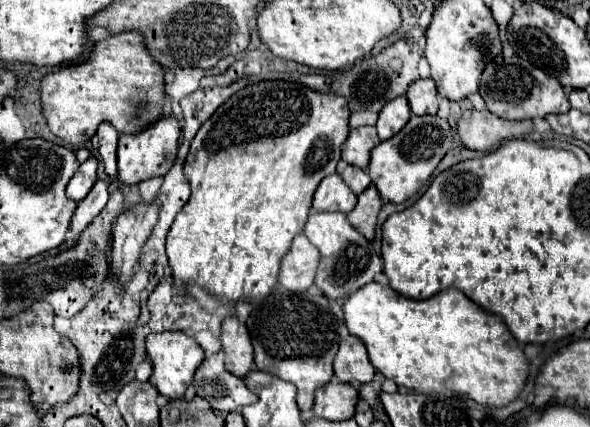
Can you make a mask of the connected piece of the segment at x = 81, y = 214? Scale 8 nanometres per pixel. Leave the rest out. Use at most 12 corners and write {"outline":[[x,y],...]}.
{"outline":[[97,180],[77,204],[71,234],[79,236],[105,208],[107,182]]}

